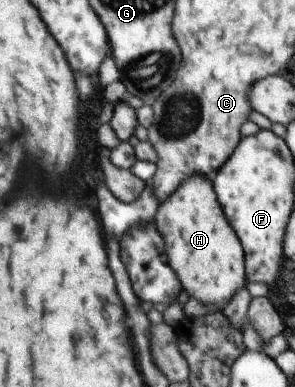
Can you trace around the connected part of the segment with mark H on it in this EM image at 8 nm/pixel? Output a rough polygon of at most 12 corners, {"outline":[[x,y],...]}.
{"outline":[[194,174],[155,220],[183,291],[231,301],[248,283],[212,177]]}

